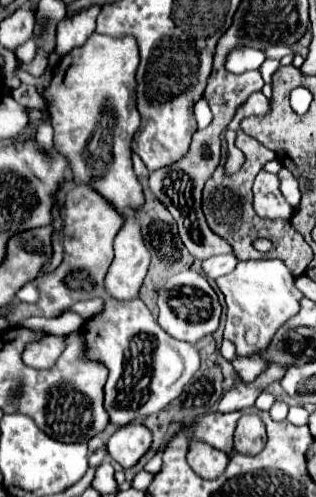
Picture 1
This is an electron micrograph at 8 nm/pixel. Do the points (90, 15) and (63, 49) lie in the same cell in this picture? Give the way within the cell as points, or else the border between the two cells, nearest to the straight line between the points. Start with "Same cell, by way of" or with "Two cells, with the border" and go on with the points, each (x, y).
Same cell, by way of (72, 32)

